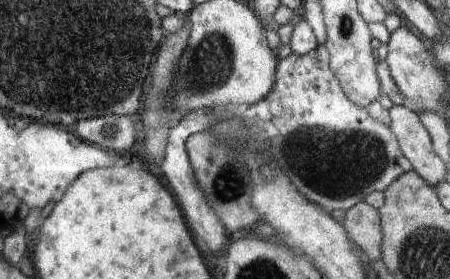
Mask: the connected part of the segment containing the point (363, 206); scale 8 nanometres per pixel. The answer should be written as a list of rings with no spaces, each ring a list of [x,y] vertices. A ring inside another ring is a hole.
[[[364,201],[355,204],[347,210],[342,226],[355,246],[364,252],[368,262],[381,259],[383,234],[379,212],[373,206]]]

